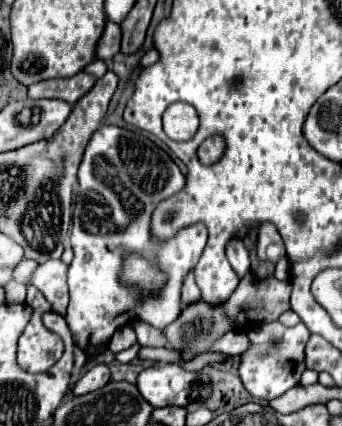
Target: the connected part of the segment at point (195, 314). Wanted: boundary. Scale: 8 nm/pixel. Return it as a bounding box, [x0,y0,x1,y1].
[164,272,292,360]

